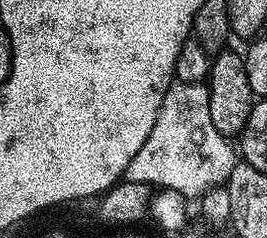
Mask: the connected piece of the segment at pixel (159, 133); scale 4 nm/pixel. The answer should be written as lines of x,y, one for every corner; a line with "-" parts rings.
174,81
167,96
163,96
151,136
147,136
143,148
127,164
124,181
145,182
151,187
184,194
189,200
200,199
210,190
228,183
239,161
238,151
229,146
232,146
230,141
215,132
215,124
211,124
208,85

